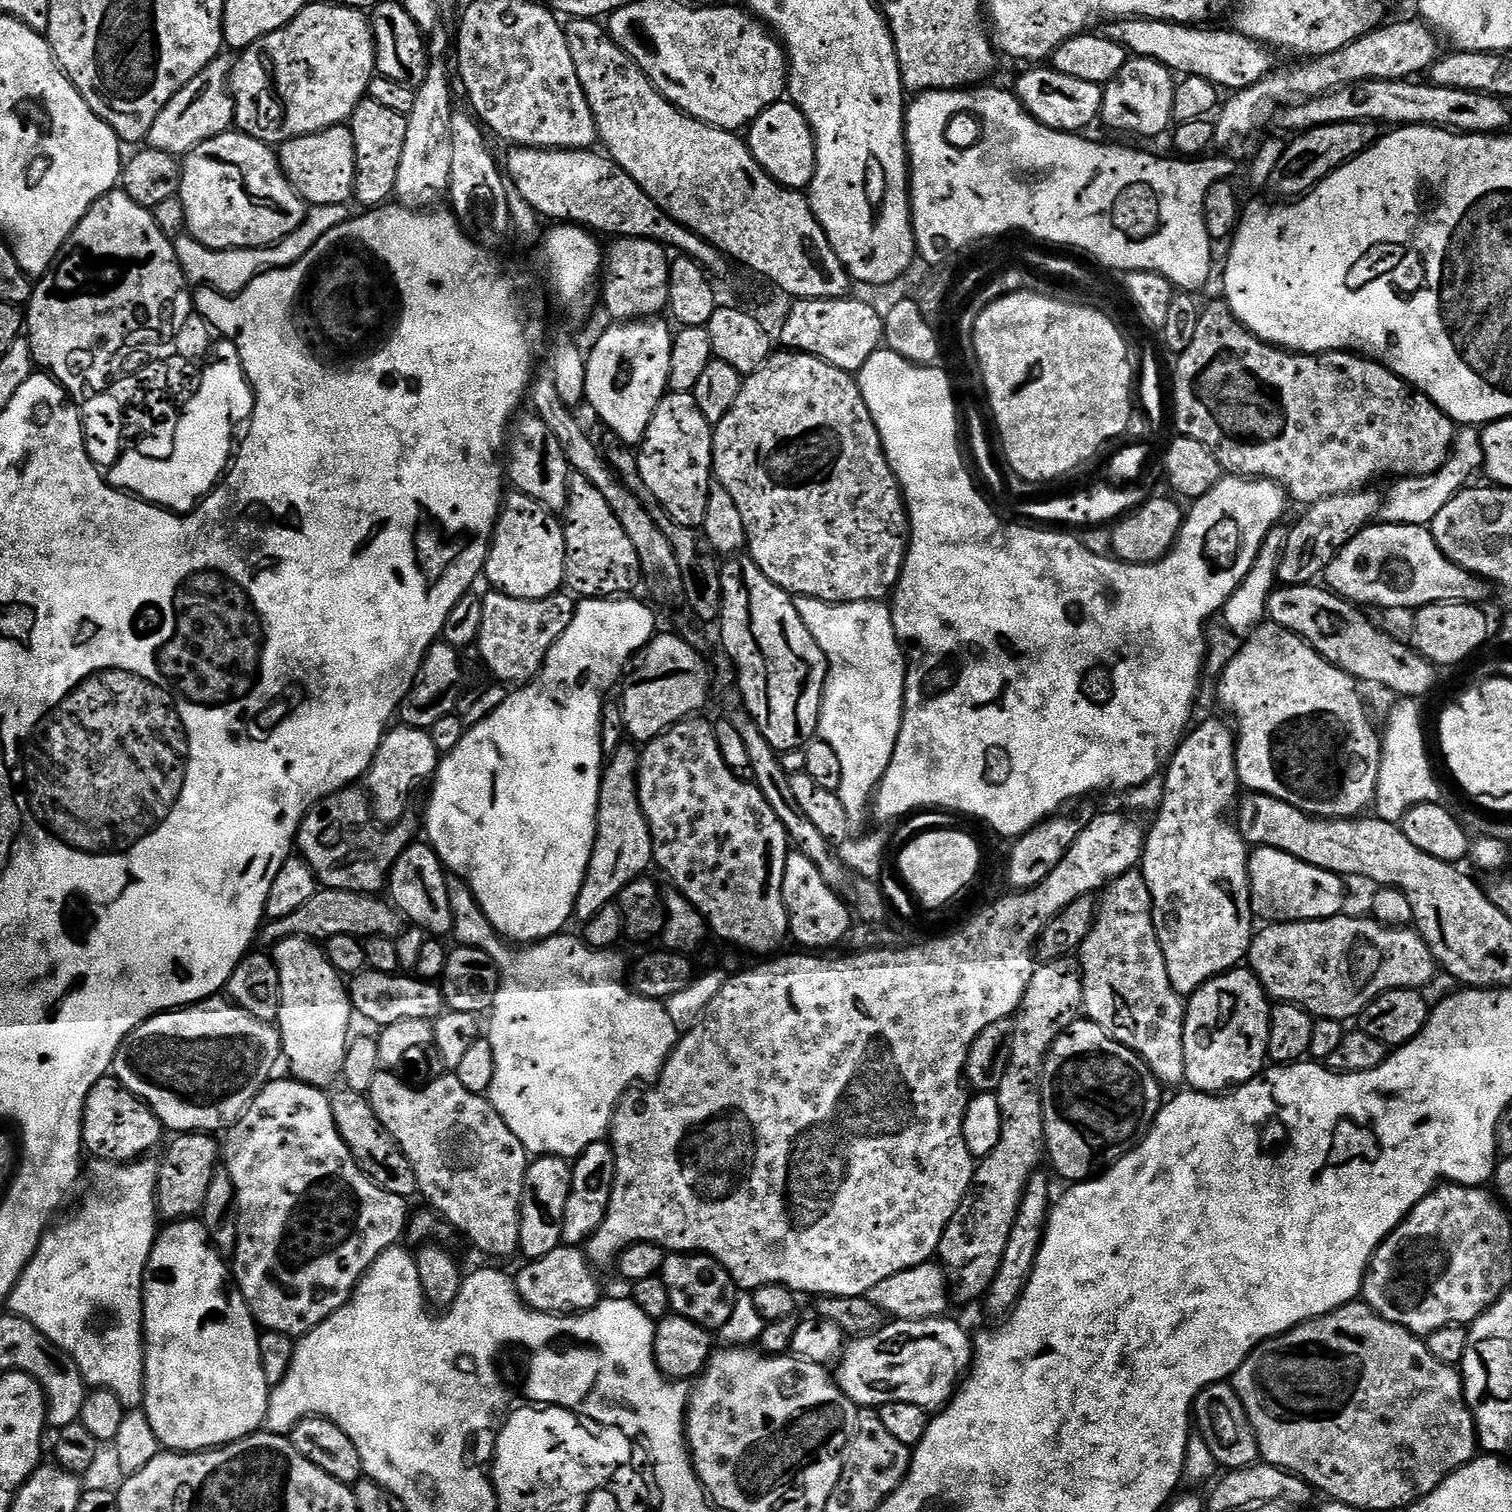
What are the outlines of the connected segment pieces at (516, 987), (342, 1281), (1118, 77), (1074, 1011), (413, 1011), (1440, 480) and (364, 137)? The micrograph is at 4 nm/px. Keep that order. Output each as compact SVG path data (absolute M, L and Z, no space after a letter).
M449 875L448 893L450 894L450 910L452 911L451 935L456 936L455 943L465 948L477 948L490 954L490 958L500 971L498 998L494 998L494 1006L486 1020L486 1038L490 1042L490 1050L494 1050L494 1066L496 1067L494 1082L490 1082L486 1093L488 1101L492 1103L494 1110L498 1110L502 1122L506 1122L506 1126L510 1126L514 1138L518 1138L518 1142L522 1142L529 1157L560 1156L563 1160L575 1161L576 1157L582 1155L586 1149L601 1143L609 1135L616 1105L624 1096L628 1095L630 1089L635 1085L632 1083L635 1080L652 1082L660 1075L670 1054L676 1049L678 1033L674 1021L670 1019L670 1014L664 1009L661 1001L647 1000L646 997L638 995L636 989L630 986L628 981L630 972L627 967L624 969L624 960L619 956L619 951L597 950L584 943L579 935L568 936L569 934L551 936L549 940L541 940L527 946L513 946L502 939L500 933L494 930L494 926L486 918L486 914L482 914L478 902L465 880Z
M273 1078L252 1100L251 1106L240 1115L240 1121L227 1129L226 1137L222 1144L222 1160L226 1165L230 1178L234 1182L236 1191L236 1225L238 1226L238 1242L234 1259L234 1283L240 1289L244 1300L248 1304L252 1316L261 1329L270 1332L281 1332L293 1338L299 1338L314 1330L326 1318L330 1318L335 1312L352 1299L352 1292L358 1286L358 1282L366 1274L368 1267L387 1248L393 1247L396 1240L405 1235L410 1211L409 1201L398 1194L390 1194L382 1190L367 1174L354 1162L346 1142L338 1134L334 1126L334 1114L332 1113L332 1102L329 1093L322 1088L315 1088L309 1084L303 1084L301 1080L287 1078L279 1080Z
M1132 56L1124 63L1122 70L1114 74L1110 83L1103 85L1104 97L1099 119L1116 132L1133 132L1136 136L1160 136L1164 131L1167 133L1174 124L1172 111L1177 83L1177 77L1166 66L1162 66L1162 62Z
M1068 958L1049 964L1041 963L1030 978L1030 986L1026 986L1022 1002L1016 1007L1016 1015L1012 1020L1010 1062L1006 1065L1002 1086L998 1086L995 1093L998 1098L998 1110L1002 1110L1002 1138L998 1138L998 1146L994 1146L994 1150L990 1150L990 1154L975 1165L972 1185L962 1198L954 1218L950 1218L944 1236L940 1239L938 1256L950 1277L955 1299L957 1296L960 1300L979 1301L987 1293L989 1286L994 1282L994 1276L998 1274L998 1268L1002 1266L1002 1254L1006 1254L1006 1242L1010 1242L1010 1230L1014 1230L1018 1206L1033 1172L1041 1167L1040 1159L1043 1161L1046 1156L1040 1083L1044 1077L1044 1064L1048 1061L1048 1049L1077 1020L1083 1007L1084 977L1078 971L1077 965Z
M365 970L351 977L347 985L348 996L352 999L352 1011L377 1029L402 1022L406 1018L435 1021L446 1010L444 995L439 983L421 980L412 974L382 974Z
M1464 426L1456 433L1456 440L1452 443L1452 453L1448 456L1448 461L1438 469L1434 474L1429 476L1405 476L1395 481L1396 485L1392 490L1383 497L1379 519L1386 524L1423 524L1431 525L1433 518L1438 514L1438 510L1442 510L1442 506L1446 506L1446 502L1450 502L1450 498L1454 498L1460 493L1461 488L1469 483L1468 480L1477 471L1478 473L1484 466L1484 438L1483 435L1475 427Z
M364 99L354 110L350 127L354 134L356 155L355 203L365 204L368 210L375 209L393 199L398 178L398 166L402 162L402 146L406 143L408 117L390 110L379 102Z

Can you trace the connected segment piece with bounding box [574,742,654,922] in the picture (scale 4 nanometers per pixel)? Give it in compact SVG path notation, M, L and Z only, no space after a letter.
M635 743L621 744L617 752L607 757L604 771L600 777L600 793L598 794L598 810L596 811L596 841L590 854L590 862L586 870L586 878L582 882L582 890L578 890L575 919L586 922L598 914L608 904L615 904L620 899L622 890L630 886L630 882L641 879L649 867L653 867L652 835L646 814L640 801L640 754L641 749Z

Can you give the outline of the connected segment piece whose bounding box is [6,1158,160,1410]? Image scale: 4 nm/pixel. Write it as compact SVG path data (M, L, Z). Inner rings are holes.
M141 1158L126 1164L111 1164L109 1160L98 1159L93 1159L91 1163L92 1180L101 1188L101 1192L93 1200L82 1201L77 1206L76 1212L69 1214L68 1220L62 1221L63 1219L61 1219L55 1226L49 1227L44 1237L40 1239L40 1245L34 1254L34 1258L28 1263L26 1270L20 1276L19 1282L16 1283L16 1289L12 1291L12 1296L8 1299L6 1308L11 1315L26 1318L26 1322L38 1326L38 1330L42 1330L42 1334L46 1334L46 1338L50 1338L50 1342L54 1342L62 1350L66 1350L74 1358L74 1362L78 1362L78 1370L82 1370L84 1382L89 1389L105 1388L114 1394L118 1394L118 1402L122 1402L125 1410L139 1409L144 1402L144 1271L148 1265L150 1250L158 1235L156 1187L158 1186L160 1165L155 1159L152 1161L152 1158ZM103 1312L112 1319L108 1328L88 1328L92 1324L92 1319L95 1316L102 1315Z

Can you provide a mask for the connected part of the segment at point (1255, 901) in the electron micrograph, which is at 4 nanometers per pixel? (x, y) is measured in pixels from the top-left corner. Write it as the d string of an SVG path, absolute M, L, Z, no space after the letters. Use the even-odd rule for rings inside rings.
M1257 847L1248 857L1248 879L1252 885L1252 910L1264 922L1325 920L1341 915L1345 877L1310 866L1277 848Z

